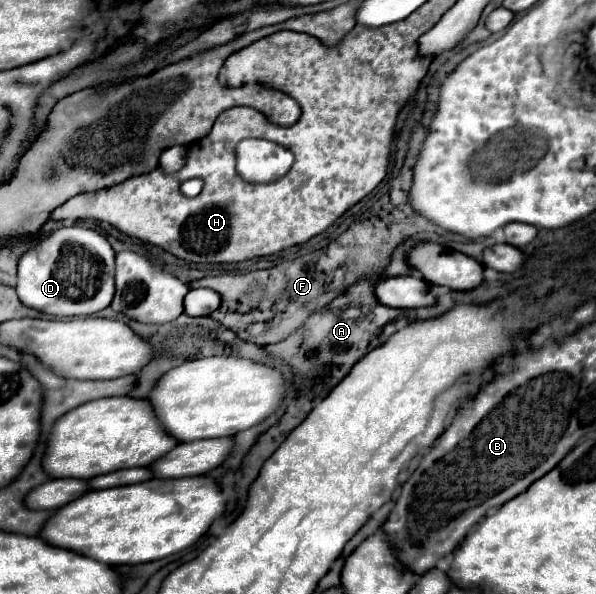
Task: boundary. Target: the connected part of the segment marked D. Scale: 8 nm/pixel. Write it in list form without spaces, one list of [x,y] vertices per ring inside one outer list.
[[[81,225],[61,227],[21,255],[19,267],[17,267],[17,297],[23,305],[55,317],[93,315],[105,309],[113,301],[113,295],[115,295],[113,275],[115,275],[115,251],[101,233]]]

